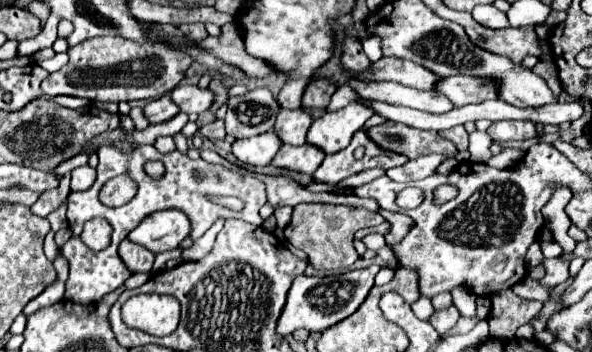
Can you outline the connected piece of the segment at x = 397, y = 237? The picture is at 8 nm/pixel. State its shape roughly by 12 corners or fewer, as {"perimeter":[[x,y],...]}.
{"perimeter":[[383,211],[389,221],[387,245],[399,245],[413,227],[413,219],[403,213]]}

